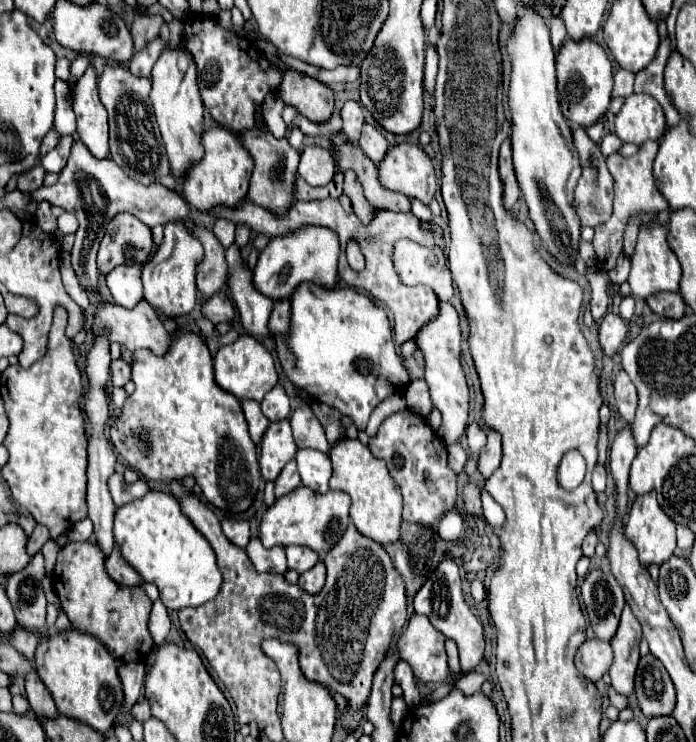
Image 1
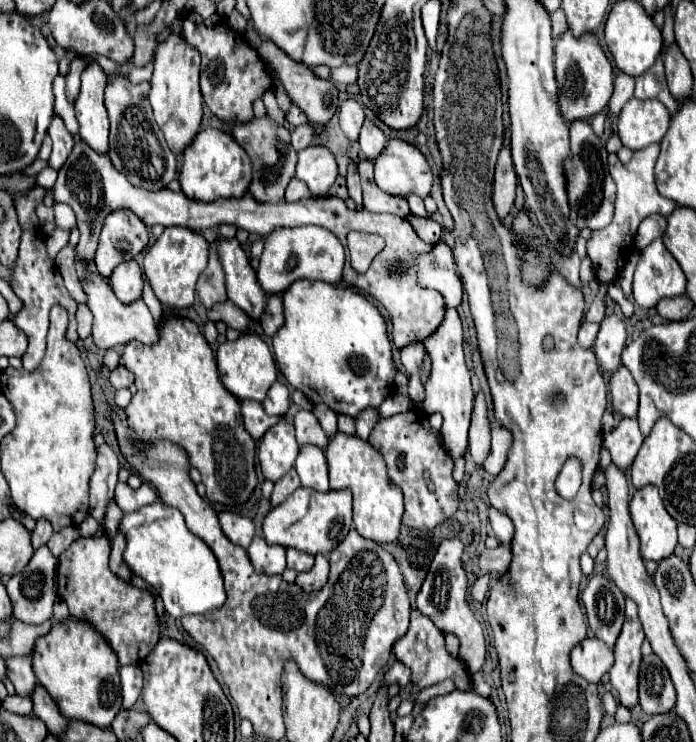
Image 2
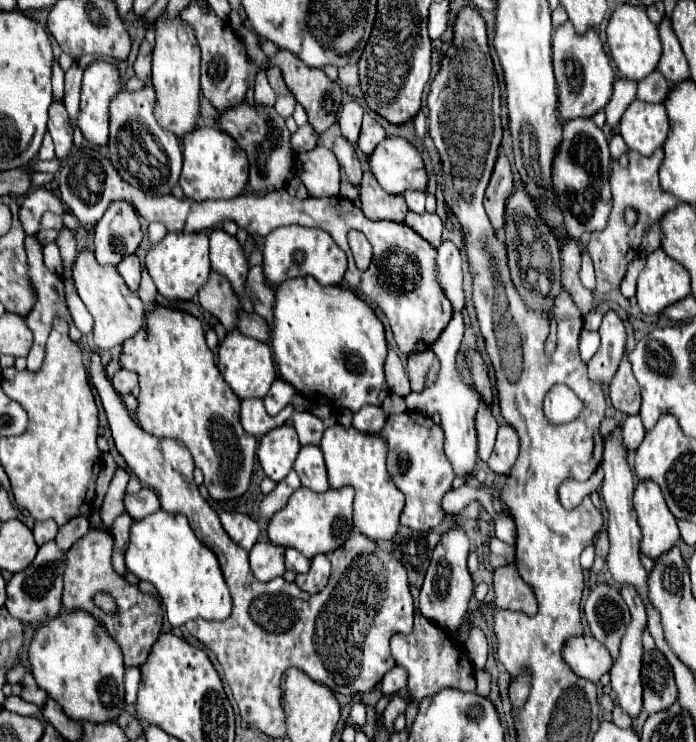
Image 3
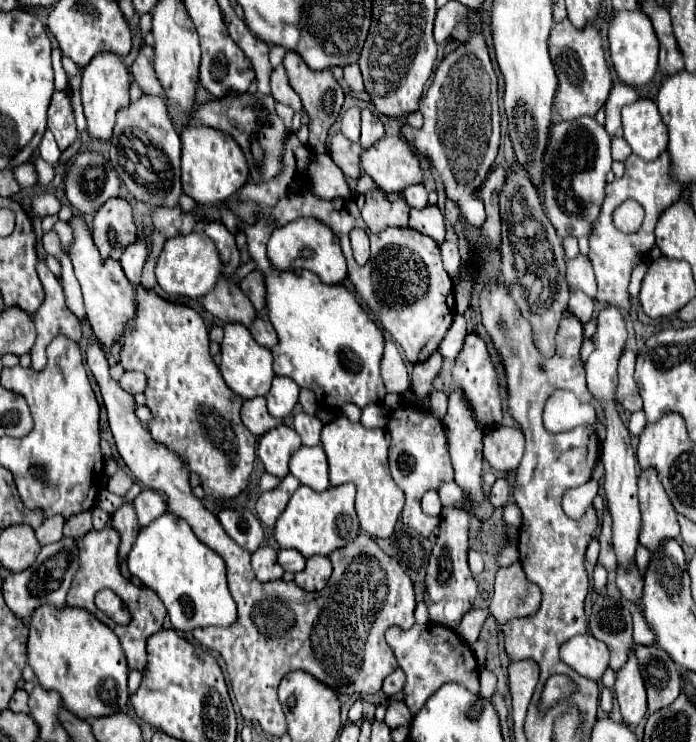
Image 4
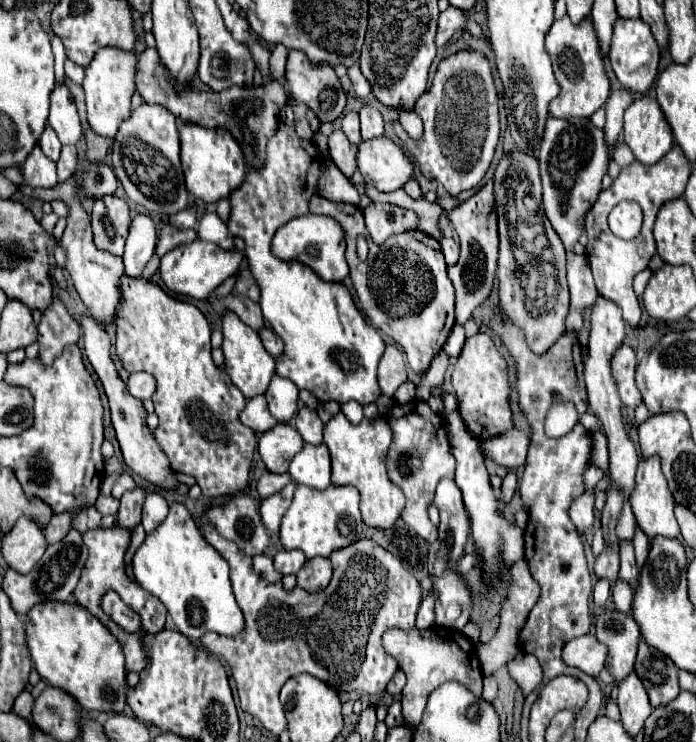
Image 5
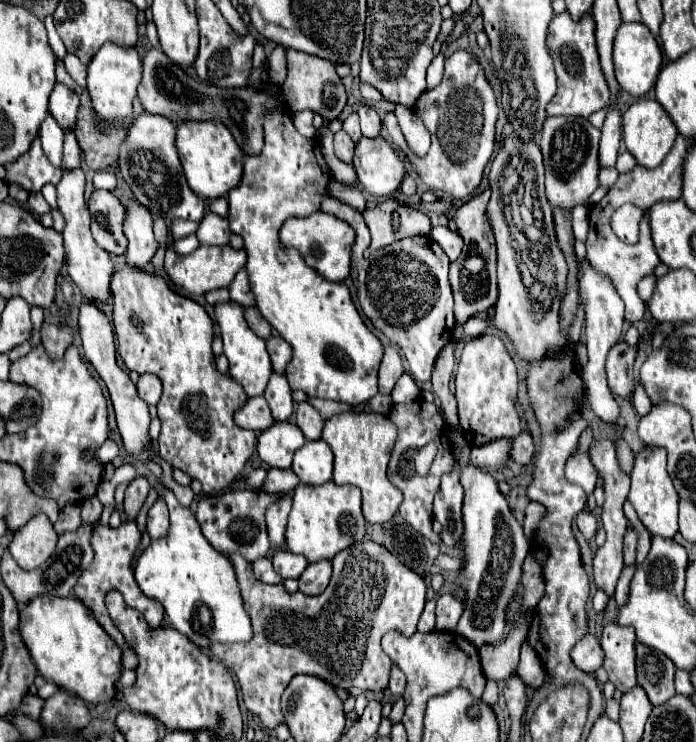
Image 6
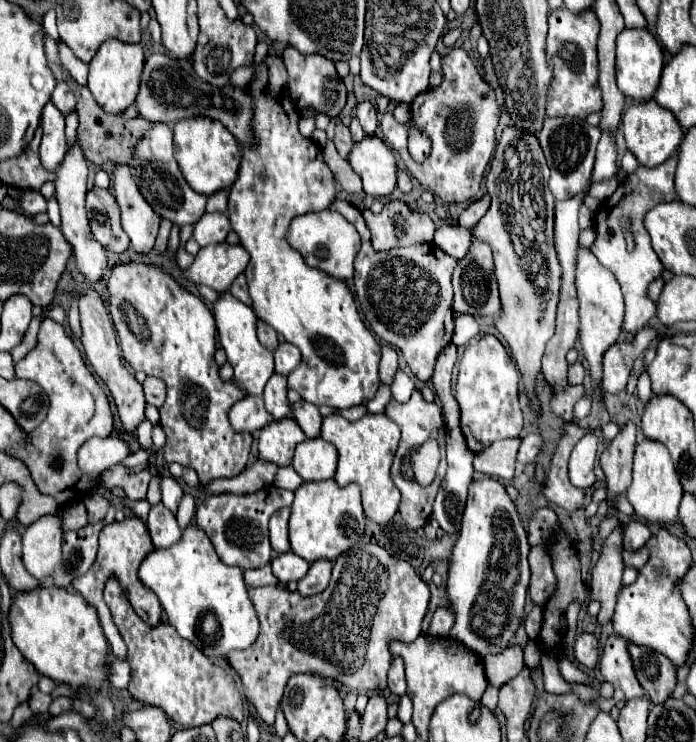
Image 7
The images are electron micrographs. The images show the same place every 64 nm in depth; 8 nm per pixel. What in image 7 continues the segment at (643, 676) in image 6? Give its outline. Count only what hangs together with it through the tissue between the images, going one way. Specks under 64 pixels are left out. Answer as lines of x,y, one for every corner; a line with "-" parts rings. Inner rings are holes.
630,644
630,656
634,662
636,678
646,690
652,704
662,704
670,698
676,686
676,668
674,664
656,650

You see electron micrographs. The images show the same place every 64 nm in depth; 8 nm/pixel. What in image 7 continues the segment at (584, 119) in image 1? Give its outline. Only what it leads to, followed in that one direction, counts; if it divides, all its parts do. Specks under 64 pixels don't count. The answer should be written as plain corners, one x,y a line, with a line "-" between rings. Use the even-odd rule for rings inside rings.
560,8
550,14
548,30
548,60
554,64
554,80
548,92
548,116
576,116
586,118
588,114
602,110
602,92
598,86
598,58
596,42
600,24
592,10
572,14
568,8

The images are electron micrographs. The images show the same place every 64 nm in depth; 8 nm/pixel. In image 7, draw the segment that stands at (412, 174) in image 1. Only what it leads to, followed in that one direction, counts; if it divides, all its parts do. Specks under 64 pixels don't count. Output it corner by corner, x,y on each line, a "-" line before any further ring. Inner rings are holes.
366,136
362,142
356,142
348,160
350,160
350,166
354,168
354,172
362,178
364,194
368,194
372,198
384,198
384,196
388,196
396,188
398,164
396,164
396,158
394,158
392,150
384,144
382,138

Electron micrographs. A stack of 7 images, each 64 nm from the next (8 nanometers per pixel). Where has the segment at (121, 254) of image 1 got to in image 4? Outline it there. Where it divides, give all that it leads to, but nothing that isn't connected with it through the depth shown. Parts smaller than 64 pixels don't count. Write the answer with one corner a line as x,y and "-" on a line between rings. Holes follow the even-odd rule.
112,198
96,212
92,238
102,260
120,260
126,246
136,242
138,230
134,224
132,206
122,198

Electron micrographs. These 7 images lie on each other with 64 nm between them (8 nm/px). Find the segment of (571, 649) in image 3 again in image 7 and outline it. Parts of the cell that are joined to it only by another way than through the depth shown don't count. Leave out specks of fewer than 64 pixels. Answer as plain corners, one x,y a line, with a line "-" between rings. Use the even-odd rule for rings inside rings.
580,634
576,644
574,644
574,658
584,666
586,670
594,670
598,660
600,660
600,650
598,650
598,640
594,634

